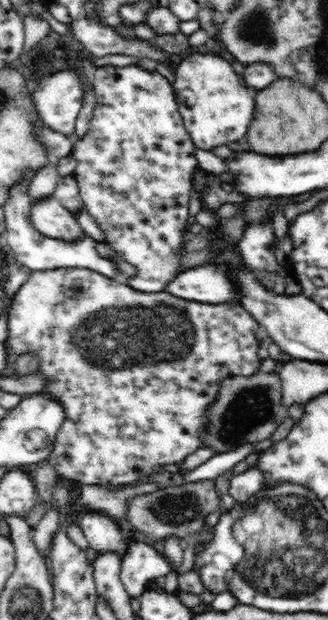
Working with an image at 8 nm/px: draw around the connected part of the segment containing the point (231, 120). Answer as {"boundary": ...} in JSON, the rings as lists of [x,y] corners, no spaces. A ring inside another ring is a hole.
{"boundary":[[[213,53],[188,54],[176,68],[172,84],[184,127],[196,148],[211,150],[241,140],[255,112],[255,100],[249,88],[243,86],[231,63]]]}

